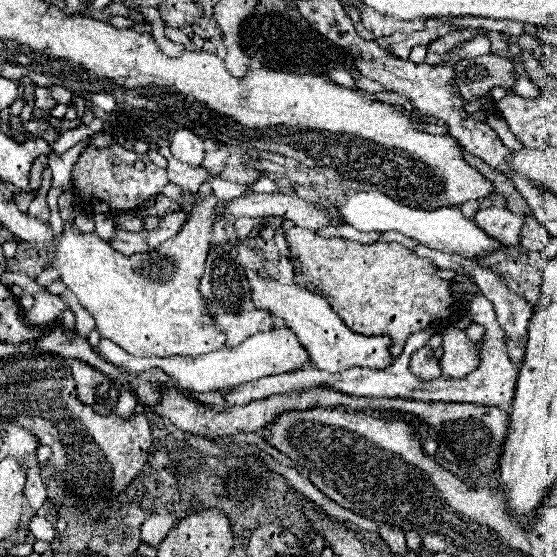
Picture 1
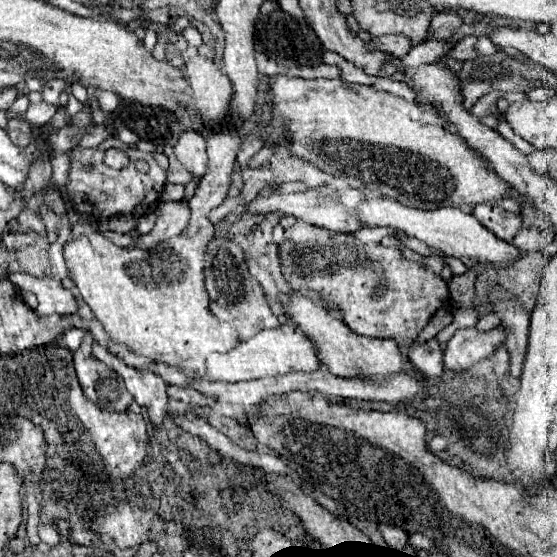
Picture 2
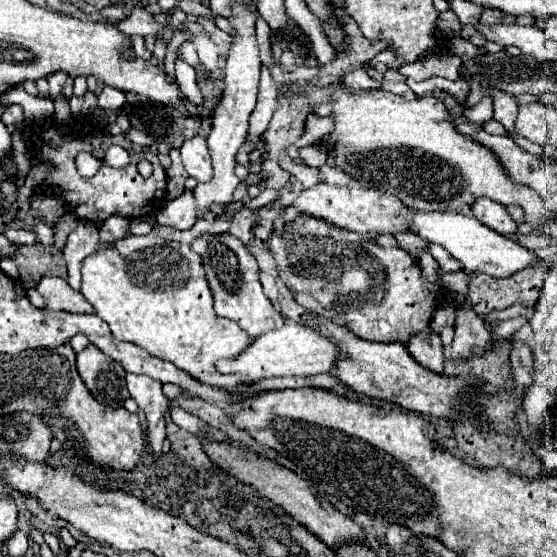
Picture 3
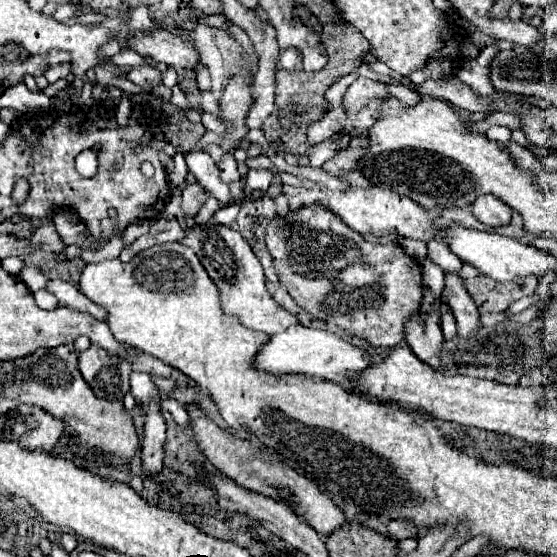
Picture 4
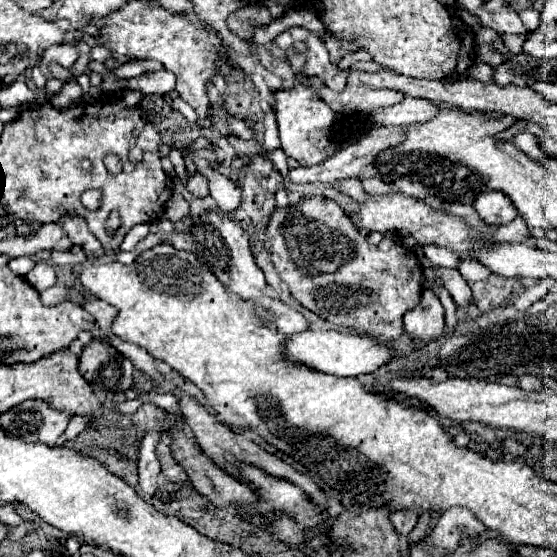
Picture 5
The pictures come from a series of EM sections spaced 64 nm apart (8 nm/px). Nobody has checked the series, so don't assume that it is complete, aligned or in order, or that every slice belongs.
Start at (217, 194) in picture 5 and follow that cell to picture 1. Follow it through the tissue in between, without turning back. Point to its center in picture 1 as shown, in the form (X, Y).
(187, 147)

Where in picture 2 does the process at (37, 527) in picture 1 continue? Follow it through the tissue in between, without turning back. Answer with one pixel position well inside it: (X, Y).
(48, 535)

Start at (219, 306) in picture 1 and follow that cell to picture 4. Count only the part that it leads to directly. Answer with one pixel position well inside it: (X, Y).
(230, 262)

